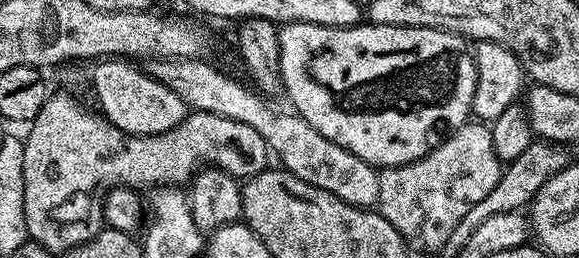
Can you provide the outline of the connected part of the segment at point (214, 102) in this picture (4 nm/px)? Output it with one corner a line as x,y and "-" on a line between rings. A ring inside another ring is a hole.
205,58
149,59
146,70
149,75
174,89
174,93
182,97
185,108
214,113
218,117
230,117
230,121
242,121
242,125
250,125
250,129
255,129
266,140
269,152
275,158
276,155
280,158
279,166
294,173
294,177
302,177
302,181
318,189
326,189
334,193
334,197
355,207
372,209
377,206
380,180
377,168
362,161
362,157
354,157
354,153
342,149
342,145
322,137
322,133
318,133
318,129
314,129
314,125
310,125
300,115
289,113
287,110
275,111
268,104
271,102
259,90
251,86
248,88
234,76
211,67

